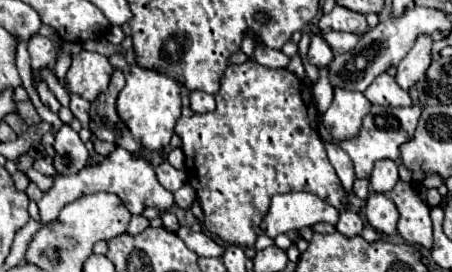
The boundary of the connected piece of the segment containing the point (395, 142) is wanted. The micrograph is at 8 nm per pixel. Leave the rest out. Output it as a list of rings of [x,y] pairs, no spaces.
[[[372,106],[372,110],[364,116],[362,120],[362,128],[356,134],[356,138],[348,138],[348,140],[332,140],[332,136],[320,128],[320,136],[326,142],[332,142],[336,146],[340,146],[352,160],[354,164],[354,172],[356,178],[370,178],[372,166],[376,160],[382,158],[390,158],[390,160],[398,160],[400,158],[400,146],[406,140],[412,140],[416,124],[420,120],[420,108],[418,106],[408,106],[408,108],[392,108],[392,106]]]

